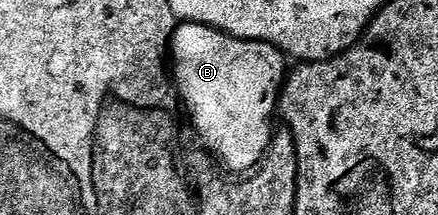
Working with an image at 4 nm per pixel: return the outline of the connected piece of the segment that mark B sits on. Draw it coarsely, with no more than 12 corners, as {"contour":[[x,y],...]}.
{"contour":[[176,27],[173,79],[228,173],[258,168],[289,75],[271,44]]}

